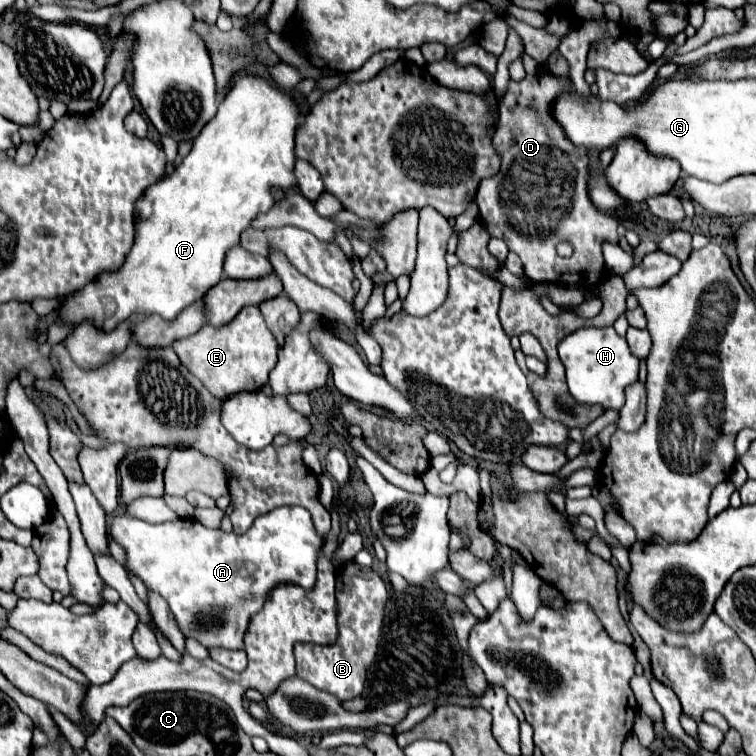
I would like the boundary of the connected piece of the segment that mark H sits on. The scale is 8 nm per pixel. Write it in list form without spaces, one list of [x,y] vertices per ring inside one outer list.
[[[583,327],[567,335],[557,349],[565,365],[567,387],[575,403],[599,405],[615,411],[623,407],[625,387],[635,383],[639,375],[639,361],[631,355],[625,337],[619,337],[613,327]]]

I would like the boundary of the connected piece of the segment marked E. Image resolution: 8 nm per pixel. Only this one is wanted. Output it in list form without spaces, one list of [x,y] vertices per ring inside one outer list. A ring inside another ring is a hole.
[[[243,307],[239,315],[227,325],[204,325],[191,337],[177,339],[173,345],[181,363],[199,377],[205,387],[219,399],[231,397],[241,391],[259,391],[269,383],[269,371],[277,363],[279,343],[267,329],[259,307]]]

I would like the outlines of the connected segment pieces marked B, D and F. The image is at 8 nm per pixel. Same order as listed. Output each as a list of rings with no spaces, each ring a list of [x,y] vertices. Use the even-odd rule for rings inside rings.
[[[349,561],[343,569],[337,571],[337,621],[339,635],[335,645],[315,645],[315,643],[297,643],[295,661],[297,675],[317,689],[333,693],[341,701],[355,699],[363,693],[367,667],[373,663],[379,647],[381,625],[387,603],[387,585],[379,573],[371,567],[363,567],[355,561]]]
[[[541,67],[533,77],[527,75],[523,81],[509,81],[505,93],[499,97],[499,125],[493,135],[493,147],[497,153],[501,153],[501,171],[491,179],[483,179],[479,185],[479,221],[491,233],[491,237],[503,239],[509,251],[521,257],[525,275],[533,283],[565,281],[581,287],[593,287],[601,281],[601,275],[605,271],[601,243],[605,239],[617,241],[617,221],[599,211],[589,197],[589,151],[565,139],[561,125],[557,125],[557,121],[553,119],[551,107],[565,93],[571,93],[569,77],[557,77],[545,67]],[[561,241],[571,241],[575,249],[573,255],[567,259],[559,257],[555,251],[557,243]]]
[[[237,75],[217,115],[203,127],[193,141],[189,155],[175,167],[175,171],[153,183],[137,201],[135,217],[135,243],[123,267],[117,273],[103,273],[85,289],[77,291],[73,299],[61,303],[59,311],[67,323],[81,323],[93,319],[103,331],[111,331],[119,321],[129,319],[133,313],[161,315],[171,321],[193,301],[201,299],[213,285],[223,279],[225,253],[239,243],[241,231],[257,217],[275,205],[273,191],[289,191],[297,185],[295,179],[295,131],[299,127],[299,105],[271,81],[255,75]]]

